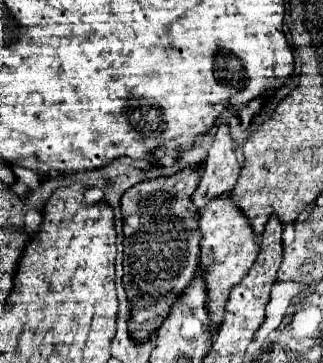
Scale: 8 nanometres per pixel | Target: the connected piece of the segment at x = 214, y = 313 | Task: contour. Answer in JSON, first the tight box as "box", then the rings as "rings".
{"box":[198,197,258,335],"rings":[[[218,197],[208,209],[200,211],[200,265],[198,271],[204,275],[206,293],[208,293],[208,311],[210,311],[210,327],[212,335],[218,333],[222,325],[224,305],[228,301],[228,295],[234,285],[238,285],[250,271],[252,263],[258,257],[258,241],[252,233],[252,227],[248,225],[248,219],[236,209],[234,201],[230,197]]]}

